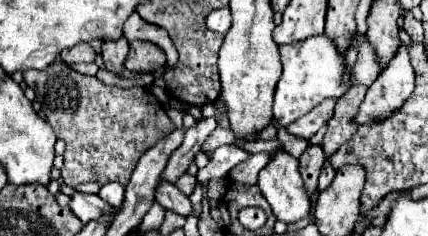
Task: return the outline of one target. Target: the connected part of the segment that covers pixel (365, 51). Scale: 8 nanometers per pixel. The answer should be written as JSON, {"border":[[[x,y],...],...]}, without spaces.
{"border":[[[354,36],[350,46],[354,46],[356,42],[360,42],[360,54],[358,54],[358,60],[354,64],[350,84],[366,84],[366,86],[370,86],[376,80],[376,76],[380,76],[380,68],[376,66],[376,56],[374,56],[374,50],[370,48],[368,40],[362,38],[362,36]]]}

